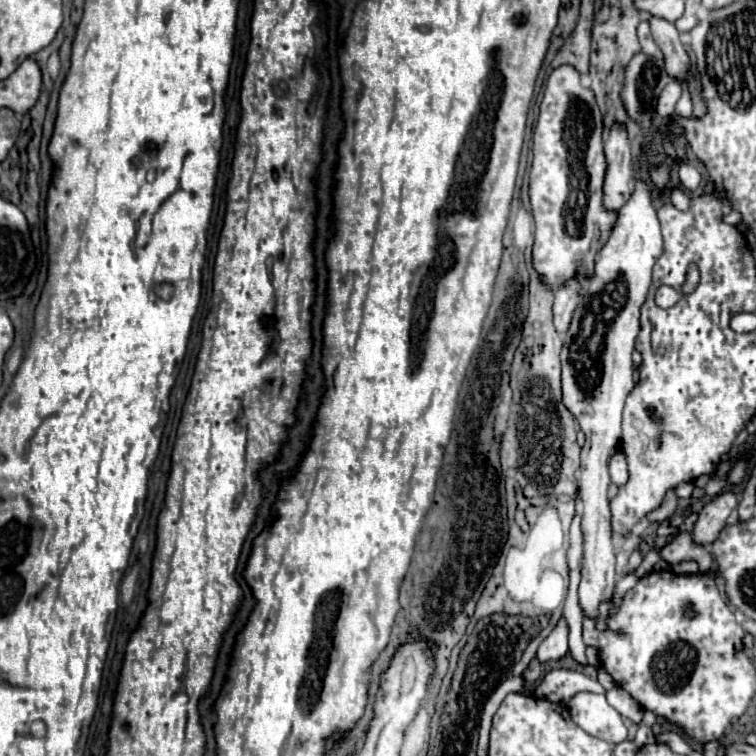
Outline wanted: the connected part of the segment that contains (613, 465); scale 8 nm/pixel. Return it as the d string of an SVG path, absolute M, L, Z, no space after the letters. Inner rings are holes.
M617 451L611 459L609 459L609 475L611 481L615 485L625 485L629 479L629 471L627 471L627 459L621 451Z

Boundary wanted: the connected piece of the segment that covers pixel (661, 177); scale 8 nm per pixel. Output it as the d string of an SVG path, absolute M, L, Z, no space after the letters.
M661 165L659 169L653 169L651 171L651 181L659 187L665 187L669 183L669 167L667 165Z

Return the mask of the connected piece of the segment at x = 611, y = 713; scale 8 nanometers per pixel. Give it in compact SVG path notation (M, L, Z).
M581 691L567 703L571 719L589 735L607 743L621 743L629 737L623 717L607 703L605 695Z

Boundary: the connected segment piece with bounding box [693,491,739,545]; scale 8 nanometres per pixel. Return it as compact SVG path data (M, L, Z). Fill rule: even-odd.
M733 491L721 493L721 495L713 497L711 501L707 501L703 505L703 509L699 511L699 519L693 527L695 543L701 543L701 545L713 543L715 537L719 535L719 531L725 527L725 521L731 515L731 511L737 507L737 503L739 501Z

